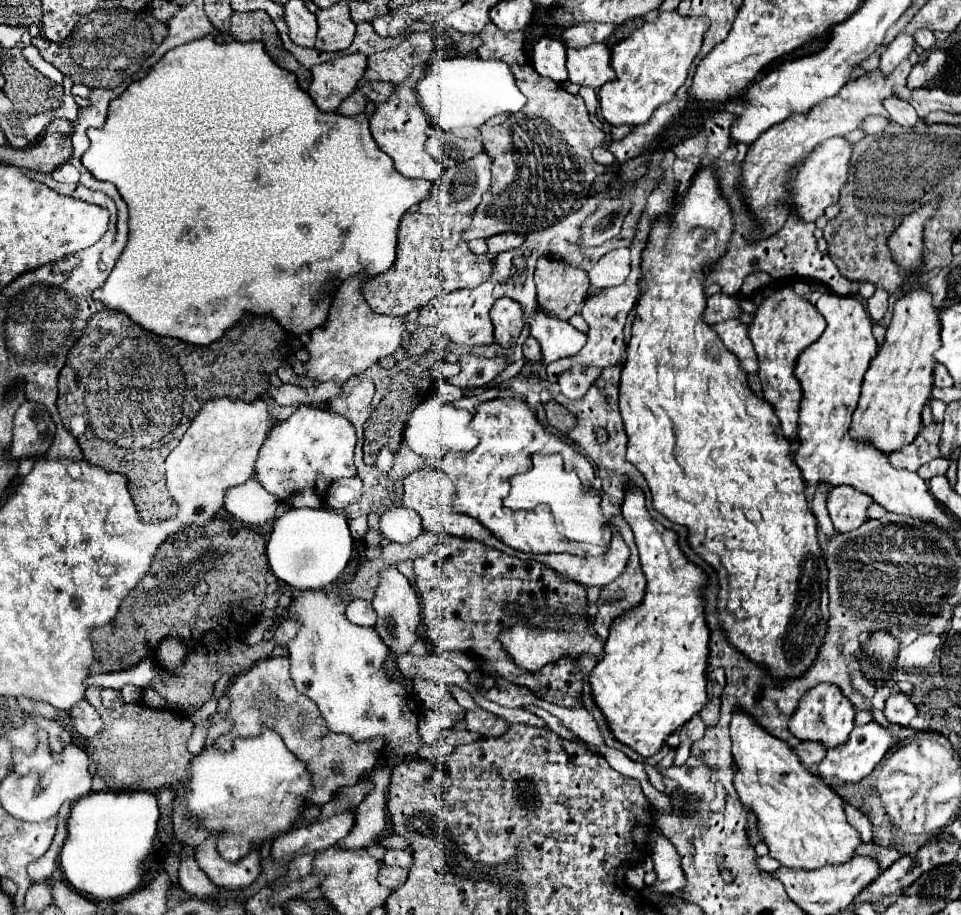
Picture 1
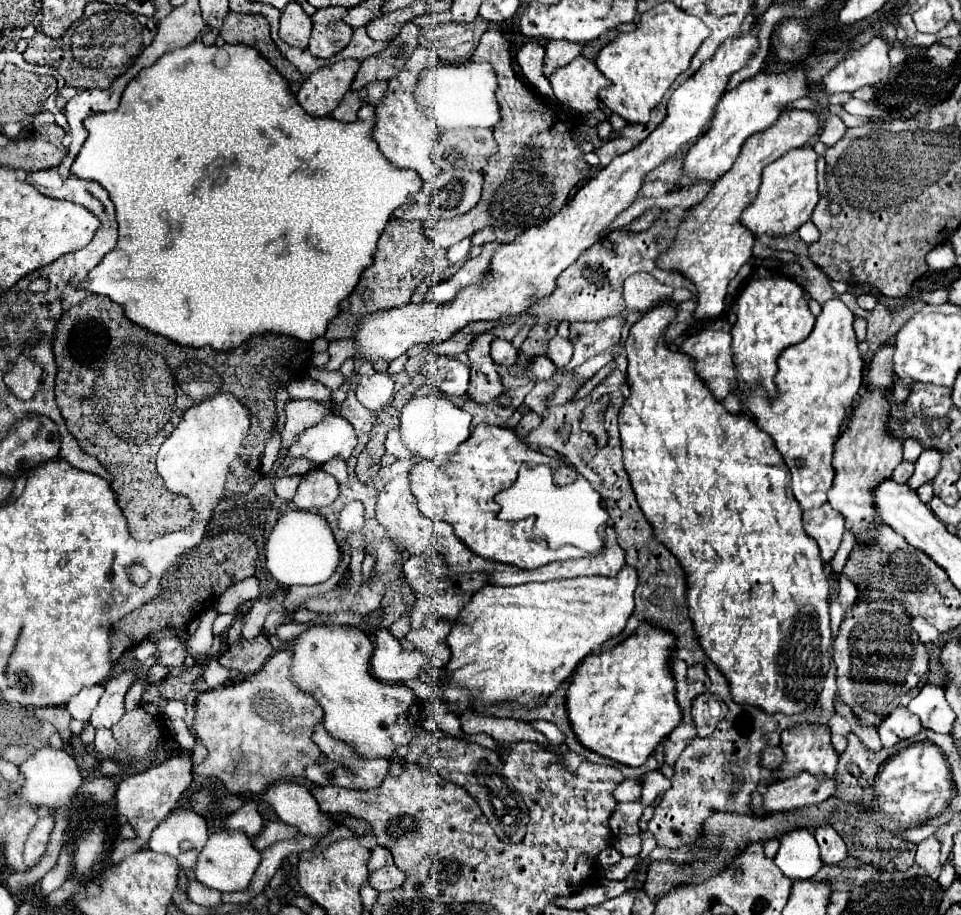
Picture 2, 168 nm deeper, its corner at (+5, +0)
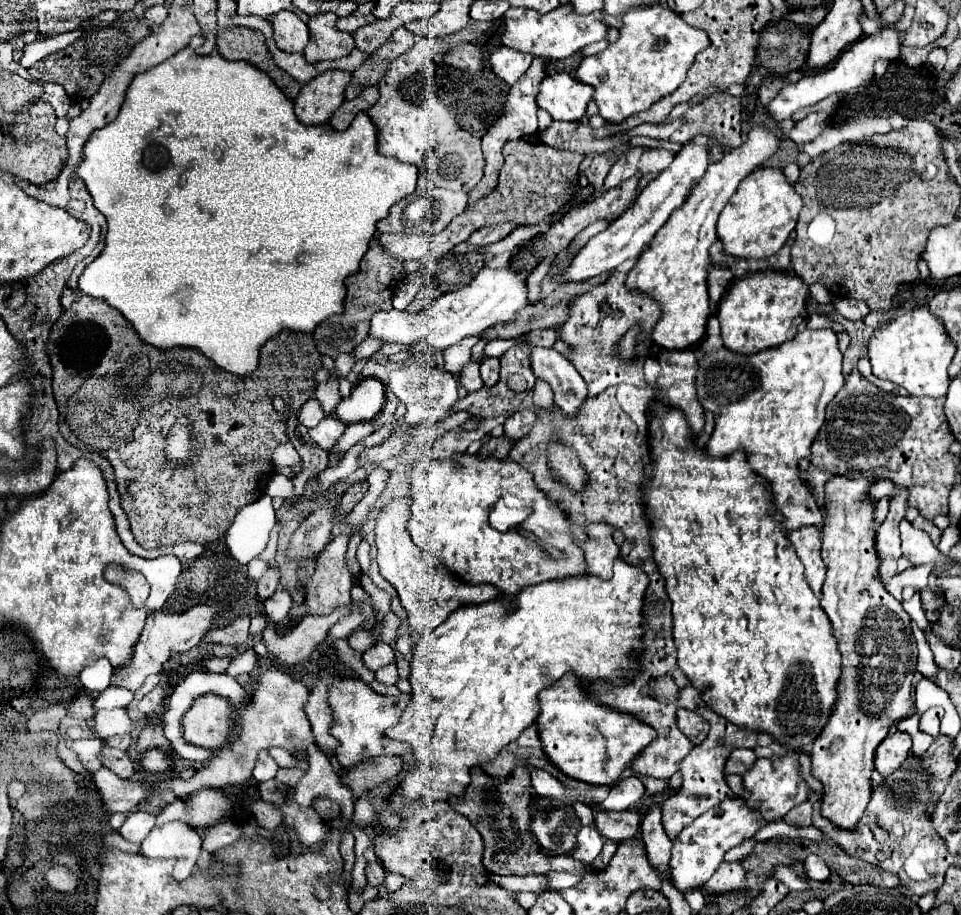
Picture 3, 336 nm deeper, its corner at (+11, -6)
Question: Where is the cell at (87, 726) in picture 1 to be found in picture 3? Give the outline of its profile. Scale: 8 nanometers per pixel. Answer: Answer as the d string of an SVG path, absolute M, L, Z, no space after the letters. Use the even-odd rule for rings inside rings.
M104 746L100 758L102 758L102 764L104 764L108 770L112 770L114 774L118 774L120 778L128 780L128 778L134 778L134 776L136 776L134 762L128 758L126 752L116 750L116 748L110 748L110 746Z

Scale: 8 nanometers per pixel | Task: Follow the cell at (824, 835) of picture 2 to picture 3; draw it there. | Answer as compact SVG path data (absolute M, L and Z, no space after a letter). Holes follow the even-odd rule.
M810 854L806 860L804 860L804 874L808 876L808 880L816 880L816 882L826 882L830 878L830 868L826 866L826 862L816 856L816 854Z

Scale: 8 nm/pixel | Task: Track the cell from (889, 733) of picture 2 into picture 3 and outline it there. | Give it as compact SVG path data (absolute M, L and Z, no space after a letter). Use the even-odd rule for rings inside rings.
M896 732L890 734L876 752L876 770L880 772L882 778L888 778L892 772L896 772L904 760L910 754L910 746L912 740L910 736L906 736L906 732Z

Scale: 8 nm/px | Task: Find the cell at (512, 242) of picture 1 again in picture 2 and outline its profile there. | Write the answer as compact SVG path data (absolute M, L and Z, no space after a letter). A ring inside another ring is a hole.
M480 230L480 232L476 232L474 236L472 236L472 244L474 246L484 246L484 244L488 244L488 242L498 242L498 232L496 230Z

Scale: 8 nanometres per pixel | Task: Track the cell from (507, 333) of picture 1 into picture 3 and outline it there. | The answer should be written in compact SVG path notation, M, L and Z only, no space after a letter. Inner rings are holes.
M484 358L480 364L480 376L484 386L496 386L498 382L498 368L500 368L500 360L498 358Z

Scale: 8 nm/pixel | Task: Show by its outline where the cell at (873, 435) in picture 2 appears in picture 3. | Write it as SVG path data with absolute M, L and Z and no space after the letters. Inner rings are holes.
M834 476L834 480L826 484L826 496L830 496L830 504L826 506L822 526L822 560L826 564L826 580L822 586L820 606L834 628L834 636L838 638L838 650L842 654L842 684L838 684L838 704L834 706L826 728L812 744L810 758L812 776L824 784L824 792L820 796L820 814L842 830L856 830L866 810L872 794L870 776L874 770L874 752L878 744L882 744L882 740L888 736L888 730L894 722L902 720L914 710L910 700L910 686L916 672L918 650L910 630L910 616L904 612L902 604L878 582L878 558L874 556L872 530L874 504L866 500L870 486L874 484L866 484L866 480L846 480L846 476Z

